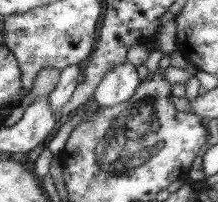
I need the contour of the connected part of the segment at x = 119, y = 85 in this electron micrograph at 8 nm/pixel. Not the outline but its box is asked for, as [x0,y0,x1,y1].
[93,62,140,108]

